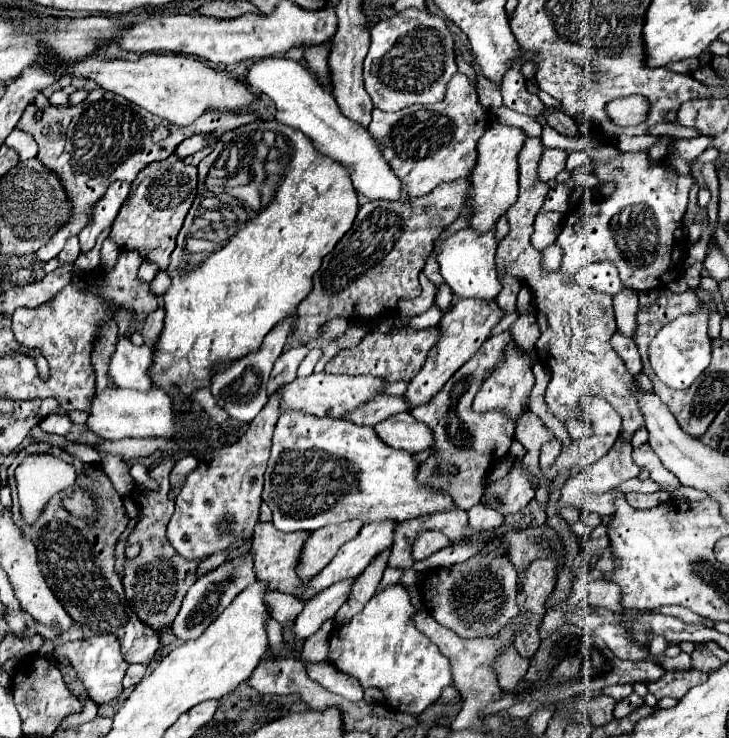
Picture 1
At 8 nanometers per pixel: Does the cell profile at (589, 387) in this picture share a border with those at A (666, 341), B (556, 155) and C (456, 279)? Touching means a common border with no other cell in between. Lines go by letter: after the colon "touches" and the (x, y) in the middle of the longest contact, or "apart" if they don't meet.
A: apart
B: touches (538, 166)
C: touches (495, 261)

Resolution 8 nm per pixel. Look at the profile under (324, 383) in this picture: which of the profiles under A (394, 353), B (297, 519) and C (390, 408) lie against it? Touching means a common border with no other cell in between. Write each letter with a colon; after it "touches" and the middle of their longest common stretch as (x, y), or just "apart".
A: touches (356, 375)
B: touches (310, 414)
C: touches (359, 406)

